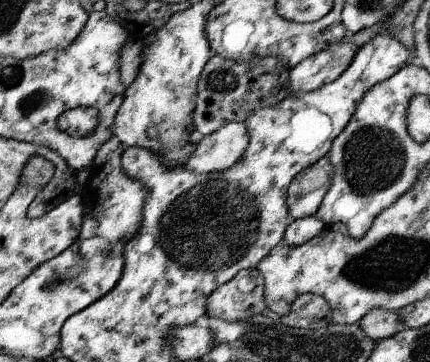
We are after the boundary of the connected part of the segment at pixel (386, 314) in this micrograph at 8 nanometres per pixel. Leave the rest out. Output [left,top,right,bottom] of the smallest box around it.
[358,308,406,343]

